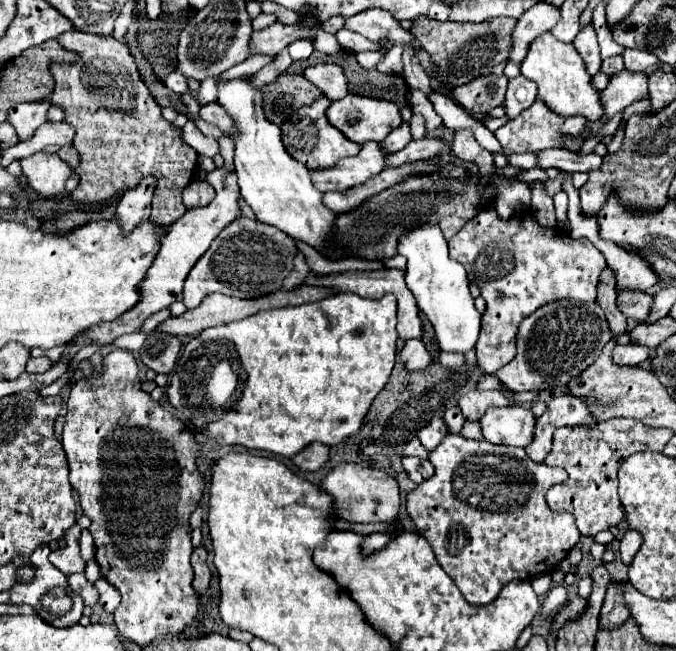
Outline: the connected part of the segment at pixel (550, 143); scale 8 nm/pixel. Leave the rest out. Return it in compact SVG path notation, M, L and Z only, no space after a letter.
M536 99L534 105L524 109L516 119L502 125L494 135L500 141L504 155L538 153L544 149L568 149L578 155L584 143L576 141L576 145L560 145L560 137L578 137L580 133L584 133L584 125L588 125L588 121L584 117L560 117L558 113L552 113L552 109L548 109L548 105L544 105L544 101Z

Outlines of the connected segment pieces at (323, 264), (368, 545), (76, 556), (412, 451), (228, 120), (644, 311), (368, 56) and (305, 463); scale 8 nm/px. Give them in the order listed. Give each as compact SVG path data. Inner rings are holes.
M296 241L296 246L303 253L305 260L311 271L317 275L328 275L344 271L376 271L384 269L384 265L378 260L364 260L359 258L345 258L330 261L323 257L314 248L306 245L302 241Z
M372 533L372 535L366 535L364 537L364 551L376 551L380 547L384 547L386 543L390 541L390 535L388 533Z
M74 525L64 535L68 545L64 549L58 549L58 551L50 553L50 561L66 575L84 573L84 569L86 569L86 561L80 557L80 533L82 533L80 527Z
M414 437L414 439L410 439L408 443L406 443L406 447L404 447L404 451L402 451L404 455L418 455L418 457L428 457L428 451L426 449L422 449L422 443L420 443L420 439L418 437Z
M210 103L200 107L200 117L208 123L214 123L222 129L222 133L228 133L228 129L232 129L232 117L228 117L228 113L224 113L224 109L220 109L220 103Z
M618 289L618 297L616 297L616 305L618 309L626 315L636 319L638 323L648 319L650 313L650 303L652 297L644 291L632 291L632 289Z
M360 51L360 53L356 53L356 59L360 61L362 67L374 69L378 65L378 61L382 59L382 53L376 53L376 51Z
M310 443L292 461L294 461L294 465L298 465L304 471L318 471L328 461L328 455L330 455L330 447L328 445Z

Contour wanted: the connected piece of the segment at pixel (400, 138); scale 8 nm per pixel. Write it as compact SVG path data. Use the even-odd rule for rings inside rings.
M402 123L398 129L392 129L392 133L388 133L388 137L384 141L380 141L378 145L384 149L384 153L396 153L400 149L404 149L410 141L410 127L408 123Z

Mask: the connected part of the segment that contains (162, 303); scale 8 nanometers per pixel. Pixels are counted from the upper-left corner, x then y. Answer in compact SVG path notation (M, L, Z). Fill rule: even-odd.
M220 167L220 169L214 169L208 173L206 181L216 189L216 197L204 205L204 207L196 207L196 209L188 209L174 225L168 227L168 233L162 241L162 249L160 253L156 255L156 261L152 265L152 269L148 271L148 277L140 283L140 301L134 309L130 309L128 313L120 315L116 321L108 321L108 323L100 323L96 325L92 331L88 331L88 335L80 335L76 339L76 345L70 349L72 353L78 353L84 345L92 343L92 341L98 341L102 343L102 347L108 347L116 337L124 335L124 333L134 333L142 327L142 323L156 311L160 309L166 309L170 307L174 301L182 301L182 285L184 285L184 279L186 275L190 273L190 269L194 267L194 263L198 261L198 257L202 257L210 243L218 237L218 233L228 225L232 223L236 217L242 215L240 211L240 205L238 205L238 199L240 199L240 189L238 189L238 183L236 183L236 173L234 171L228 171L226 167Z

